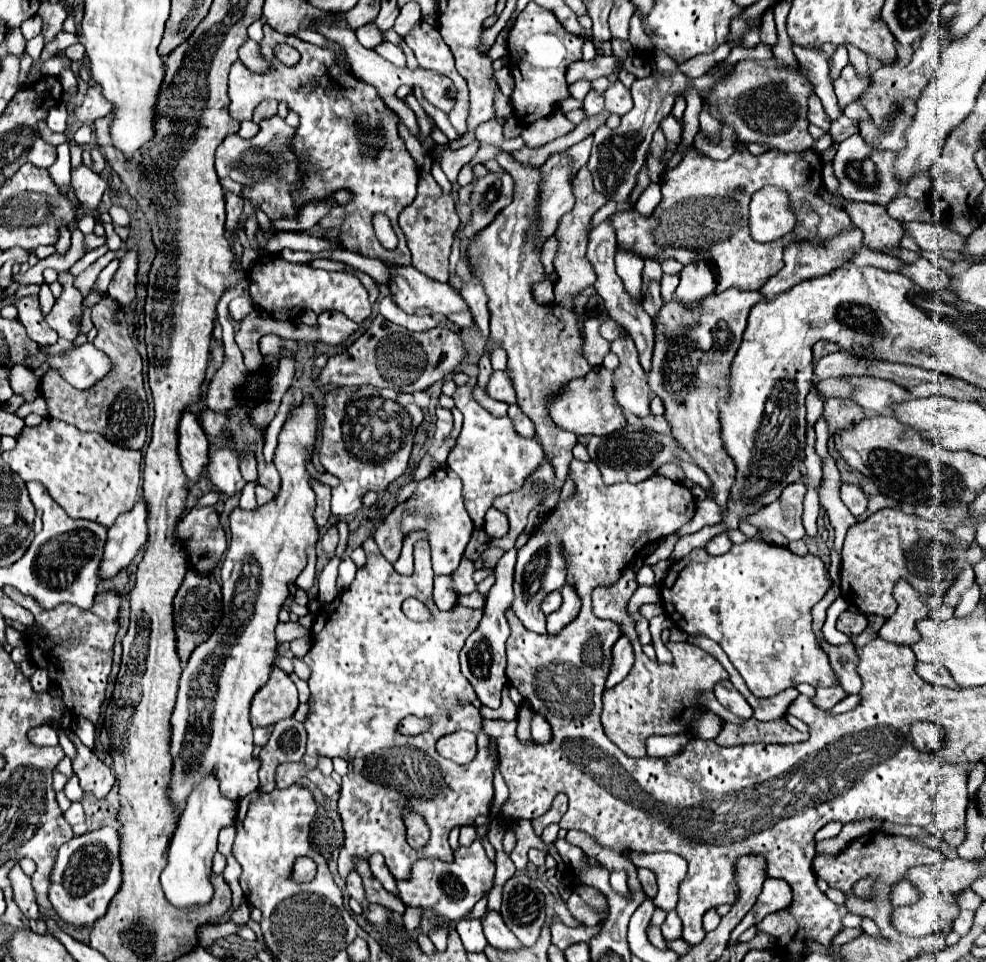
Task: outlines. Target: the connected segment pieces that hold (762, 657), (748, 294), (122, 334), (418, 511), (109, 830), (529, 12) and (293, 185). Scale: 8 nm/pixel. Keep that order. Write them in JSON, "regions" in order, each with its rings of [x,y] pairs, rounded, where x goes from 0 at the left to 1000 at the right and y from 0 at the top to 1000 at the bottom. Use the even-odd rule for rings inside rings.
{"regions":[[[[772,562],[743,567],[735,577],[719,577],[715,571],[703,571],[691,583],[681,585],[676,600],[670,606],[672,635],[683,648],[699,660],[715,660],[731,670],[745,695],[756,706],[758,714],[768,725],[782,725],[810,710],[825,714],[847,714],[851,706],[825,658],[823,633],[841,612],[841,598],[835,583],[827,577],[810,579],[798,569],[788,569]]],[[[737,300],[733,305],[717,309],[709,321],[701,323],[687,313],[672,315],[668,334],[664,334],[664,367],[662,381],[658,386],[658,402],[674,419],[674,433],[683,444],[683,452],[693,463],[699,475],[719,494],[723,502],[725,521],[735,527],[739,510],[745,502],[745,481],[731,458],[729,417],[739,413],[741,377],[758,340],[758,327],[762,319],[772,313],[770,302]],[[719,375],[727,379],[731,388],[729,396],[719,396]]],[[[113,309],[102,311],[92,321],[92,332],[98,342],[98,350],[94,359],[113,373],[113,386],[94,402],[82,406],[82,404],[72,402],[58,388],[58,384],[50,384],[42,392],[42,398],[40,398],[42,413],[48,417],[50,433],[72,440],[80,444],[82,448],[98,448],[100,452],[104,452],[117,463],[143,467],[149,456],[147,446],[149,446],[149,436],[151,436],[151,423],[149,423],[149,413],[147,413],[145,392],[143,392],[143,369],[139,367],[131,350],[125,321],[117,311]]],[[[453,483],[437,492],[433,498],[425,500],[419,517],[413,521],[409,537],[409,554],[413,556],[419,550],[435,552],[441,598],[457,598],[466,589],[470,573],[478,560],[480,542],[474,535],[474,529],[468,527],[468,496],[461,494]]],[[[121,856],[102,860],[98,864],[90,864],[88,868],[74,870],[70,876],[62,878],[50,924],[50,935],[60,955],[72,962],[94,962],[109,949],[113,935],[121,928],[125,918],[121,860]]],[[[537,2],[525,16],[522,28],[516,34],[516,72],[522,82],[518,107],[528,130],[555,122],[569,103],[577,101],[573,74],[577,65],[589,61],[589,49],[589,38],[575,34],[559,11],[543,2]]],[[[277,120],[263,128],[263,138],[259,142],[246,144],[240,138],[234,138],[220,155],[218,176],[226,196],[255,209],[255,213],[269,219],[275,230],[301,228],[305,223],[297,199],[307,196],[307,178],[295,155],[297,140],[299,134],[293,132],[287,122]]]]}

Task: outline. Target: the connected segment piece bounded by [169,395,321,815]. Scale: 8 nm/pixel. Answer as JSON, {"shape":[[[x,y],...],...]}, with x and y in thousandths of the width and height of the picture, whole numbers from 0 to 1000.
{"shape":[[[309,411],[303,421],[297,423],[291,433],[285,450],[283,463],[279,467],[277,481],[285,494],[283,512],[269,525],[261,529],[236,529],[232,535],[234,546],[234,564],[228,575],[224,589],[226,602],[226,646],[222,654],[194,679],[190,693],[186,695],[180,720],[180,733],[173,743],[173,812],[171,812],[171,831],[177,839],[177,845],[184,847],[188,841],[190,828],[196,818],[210,806],[222,812],[222,822],[228,831],[242,833],[251,824],[263,820],[263,791],[257,787],[257,756],[253,752],[253,731],[263,714],[267,714],[275,700],[275,689],[279,685],[281,664],[279,652],[283,650],[283,635],[293,621],[293,610],[299,606],[303,596],[311,587],[311,569],[319,569],[326,560],[324,548],[317,540],[319,533],[319,510],[315,506],[317,496],[311,490],[311,481],[319,469],[324,442],[324,423],[317,411]]]}

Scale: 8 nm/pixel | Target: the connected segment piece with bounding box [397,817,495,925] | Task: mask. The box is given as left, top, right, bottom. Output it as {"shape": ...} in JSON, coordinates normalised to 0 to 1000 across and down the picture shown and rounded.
{"shape":[[[486,849],[484,851],[484,872],[478,880],[468,880],[461,887],[459,897],[449,897],[441,893],[425,893],[417,903],[417,916],[405,916],[403,926],[407,930],[407,937],[415,943],[427,943],[429,947],[439,947],[445,959],[463,959],[470,953],[474,953],[482,939],[488,935],[490,928],[494,928],[500,922],[502,912],[502,899],[494,893],[494,887],[490,883],[490,872],[496,866],[496,851]]]}

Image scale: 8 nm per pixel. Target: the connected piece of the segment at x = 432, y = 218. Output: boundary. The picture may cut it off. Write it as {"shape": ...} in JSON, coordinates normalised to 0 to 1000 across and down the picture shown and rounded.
{"shape":[[[447,201],[441,207],[421,207],[405,221],[405,236],[411,242],[413,255],[419,265],[419,278],[435,286],[441,292],[451,294],[455,290],[455,263],[459,255],[459,242],[466,236],[461,211],[455,201]]]}

